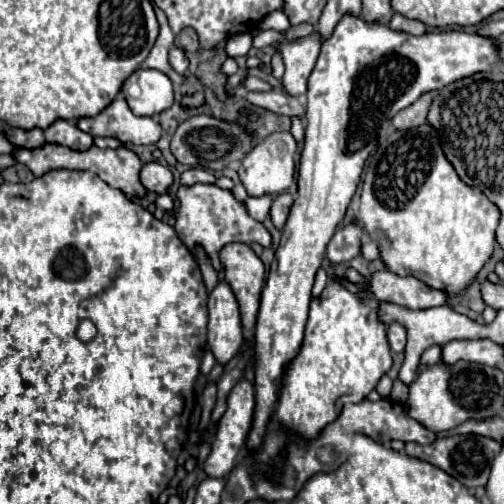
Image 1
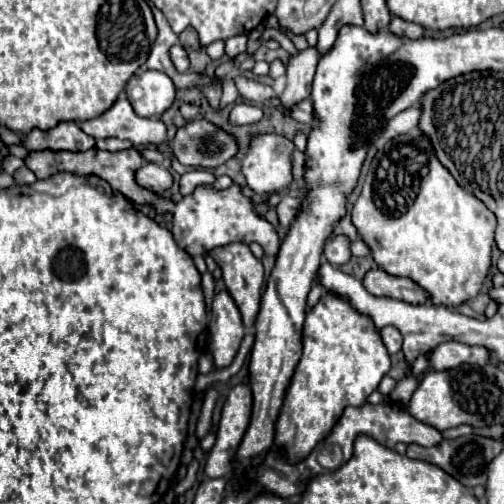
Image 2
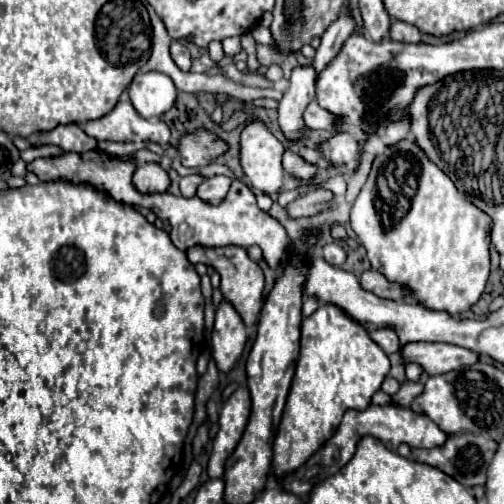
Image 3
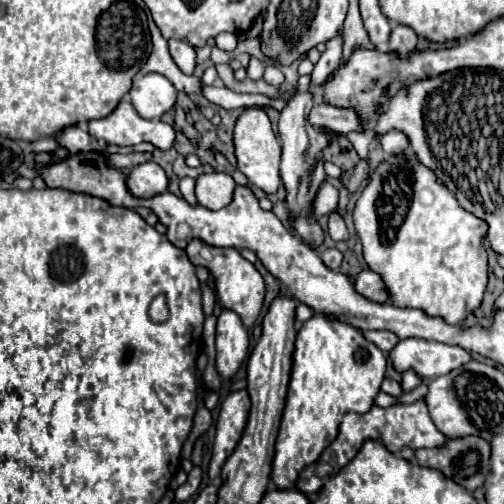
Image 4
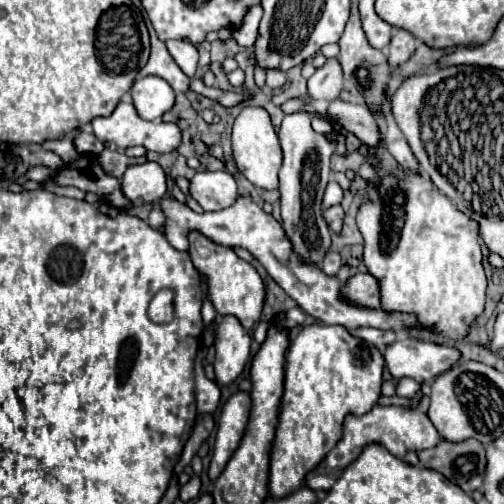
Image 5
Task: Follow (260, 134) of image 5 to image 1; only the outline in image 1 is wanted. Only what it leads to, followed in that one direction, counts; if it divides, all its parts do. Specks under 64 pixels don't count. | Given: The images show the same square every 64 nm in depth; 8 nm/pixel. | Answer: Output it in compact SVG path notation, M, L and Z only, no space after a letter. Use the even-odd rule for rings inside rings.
M276 132L264 138L262 142L258 142L252 148L252 152L246 154L246 158L238 168L240 182L246 186L248 196L254 198L260 198L264 194L276 196L288 190L288 186L294 182L294 154L296 154L296 140L290 132Z

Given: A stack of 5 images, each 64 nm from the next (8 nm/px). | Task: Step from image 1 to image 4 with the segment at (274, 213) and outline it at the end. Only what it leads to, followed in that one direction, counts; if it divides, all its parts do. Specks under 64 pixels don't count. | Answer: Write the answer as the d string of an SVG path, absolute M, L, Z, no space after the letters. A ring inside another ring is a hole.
M326 182L320 186L320 192L316 192L316 200L312 202L312 212L316 212L316 216L324 216L330 214L338 204L338 190Z

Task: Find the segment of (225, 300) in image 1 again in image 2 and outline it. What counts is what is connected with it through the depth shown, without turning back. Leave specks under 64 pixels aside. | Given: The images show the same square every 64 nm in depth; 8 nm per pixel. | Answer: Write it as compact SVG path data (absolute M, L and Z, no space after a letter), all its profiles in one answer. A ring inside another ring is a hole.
M226 290L214 294L212 298L212 318L208 332L216 368L230 366L244 338L244 326L236 302Z

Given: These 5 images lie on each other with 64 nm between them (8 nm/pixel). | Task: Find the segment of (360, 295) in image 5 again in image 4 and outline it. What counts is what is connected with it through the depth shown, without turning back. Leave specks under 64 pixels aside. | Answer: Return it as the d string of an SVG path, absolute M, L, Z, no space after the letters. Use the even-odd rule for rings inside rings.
M372 270L360 272L360 276L356 278L356 290L374 302L388 302L390 300L384 280Z

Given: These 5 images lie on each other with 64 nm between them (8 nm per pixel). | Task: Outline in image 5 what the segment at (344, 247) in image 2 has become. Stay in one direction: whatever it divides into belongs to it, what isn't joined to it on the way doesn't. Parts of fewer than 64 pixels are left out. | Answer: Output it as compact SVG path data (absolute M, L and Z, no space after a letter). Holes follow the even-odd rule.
M328 252L328 254L324 256L322 270L324 270L326 274L334 276L334 274L338 272L338 268L340 268L340 254L338 254L338 252Z

